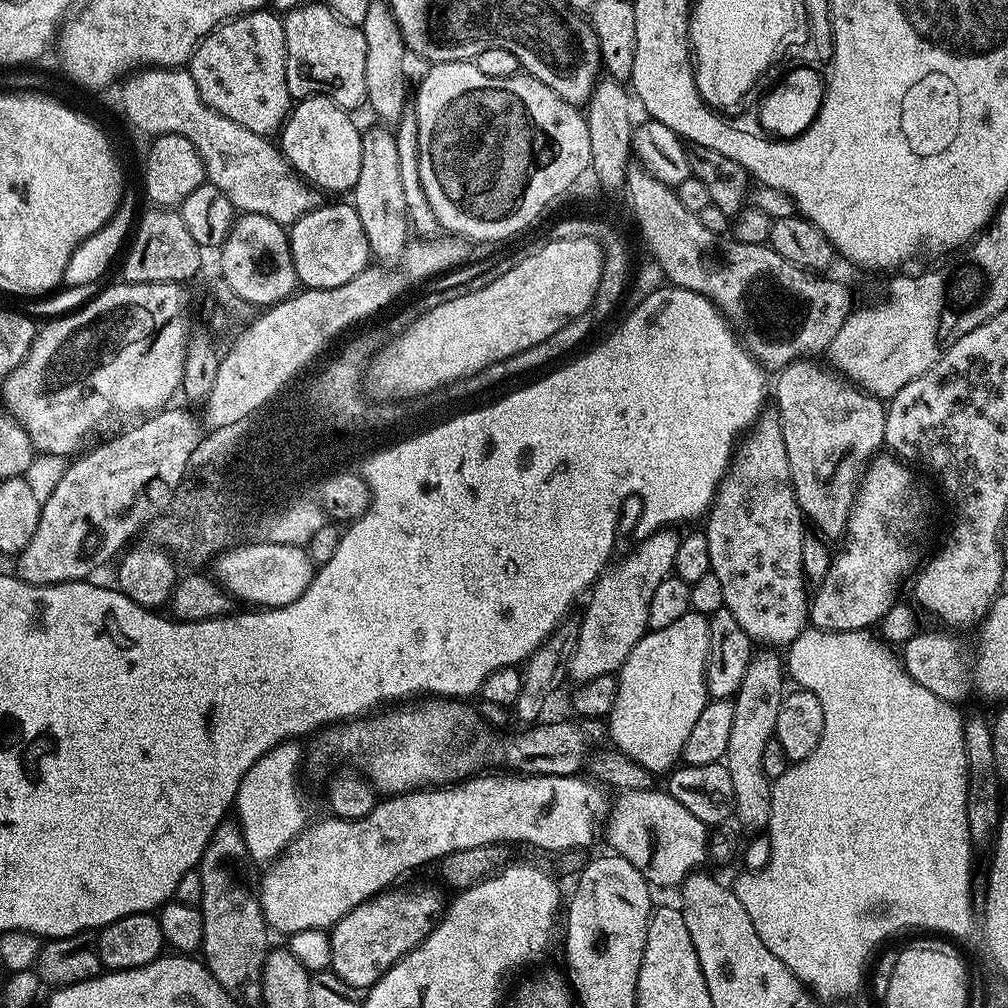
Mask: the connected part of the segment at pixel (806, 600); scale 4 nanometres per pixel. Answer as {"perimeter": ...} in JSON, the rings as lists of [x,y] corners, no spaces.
{"perimeter":[[[772,406],[762,410],[755,417],[753,426],[756,424],[748,438],[735,449],[729,468],[720,481],[716,498],[706,516],[706,535],[710,542],[710,570],[718,582],[722,582],[724,607],[738,618],[738,626],[742,626],[744,633],[757,645],[787,646],[801,639],[810,624],[810,588],[808,592],[803,570],[806,517],[792,488],[780,414]]]}

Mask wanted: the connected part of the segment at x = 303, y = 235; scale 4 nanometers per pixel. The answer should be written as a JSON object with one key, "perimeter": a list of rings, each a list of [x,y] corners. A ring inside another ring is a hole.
{"perimeter":[[[348,202],[327,204],[308,212],[290,228],[296,279],[305,289],[342,286],[342,282],[350,282],[370,263],[366,230],[362,230],[355,208]]]}

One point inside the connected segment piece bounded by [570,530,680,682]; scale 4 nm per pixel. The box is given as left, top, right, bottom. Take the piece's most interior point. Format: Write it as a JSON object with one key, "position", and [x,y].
{"position":[616,619]}

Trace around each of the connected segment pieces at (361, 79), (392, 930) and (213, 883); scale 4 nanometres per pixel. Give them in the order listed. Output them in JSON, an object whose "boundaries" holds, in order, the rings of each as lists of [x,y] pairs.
{"boundaries":[[[[305,2],[300,8],[293,8],[283,17],[286,34],[286,82],[288,92],[297,101],[310,96],[327,96],[345,110],[353,110],[367,101],[366,94],[366,38],[363,27],[355,28],[330,14],[322,2]]],[[[393,887],[362,902],[331,929],[332,966],[350,987],[367,990],[388,973],[402,957],[413,952],[442,919],[440,896],[428,888]]],[[[232,818],[225,819],[214,830],[198,865],[202,878],[202,898],[198,907],[204,923],[203,963],[219,984],[229,990],[236,990],[247,980],[255,981],[259,977],[264,953],[270,948],[270,929],[264,923],[253,881],[252,884],[248,881],[248,864],[248,847],[239,823]]]]}

